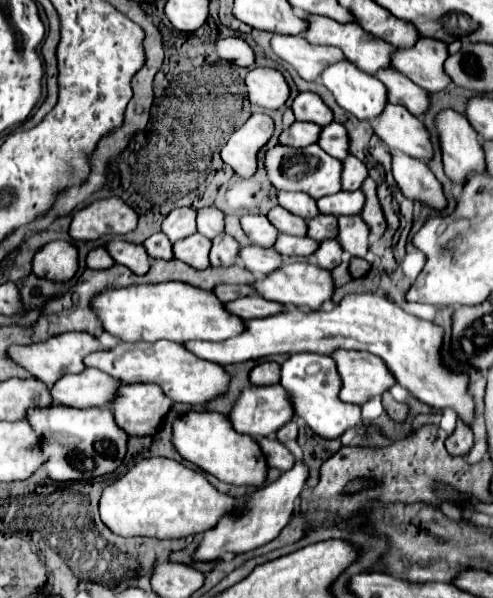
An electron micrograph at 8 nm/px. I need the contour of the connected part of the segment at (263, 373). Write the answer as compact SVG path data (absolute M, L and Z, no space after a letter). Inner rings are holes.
M266 361L256 365L250 371L250 383L252 385L274 385L280 379L280 365L274 361Z

